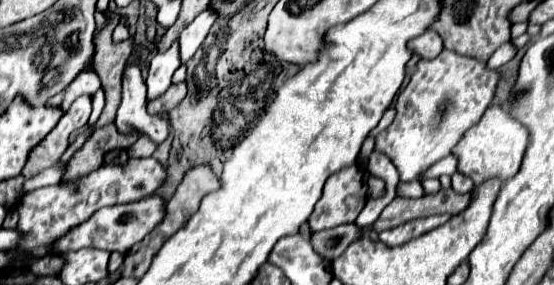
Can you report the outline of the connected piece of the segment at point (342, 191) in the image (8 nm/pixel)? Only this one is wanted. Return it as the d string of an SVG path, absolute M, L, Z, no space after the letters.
M351 165L343 173L327 179L323 197L315 205L308 224L312 232L330 229L344 223L353 223L367 201L365 169Z

